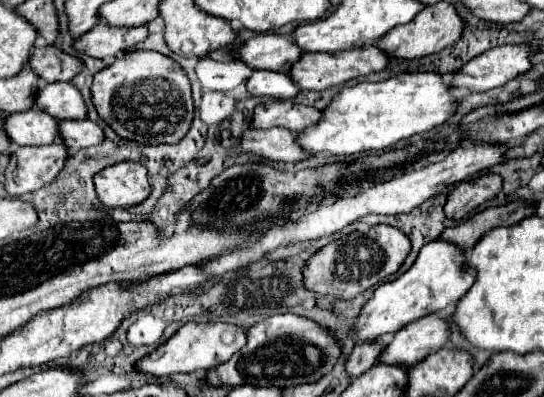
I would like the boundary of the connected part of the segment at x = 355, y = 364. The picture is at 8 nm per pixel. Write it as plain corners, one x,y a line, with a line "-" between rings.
380,340
380,344
356,344
354,352
350,354
348,362
346,362
346,372
350,376
360,376
366,370
370,370
376,364
376,356
380,356
380,352
384,350
384,342

